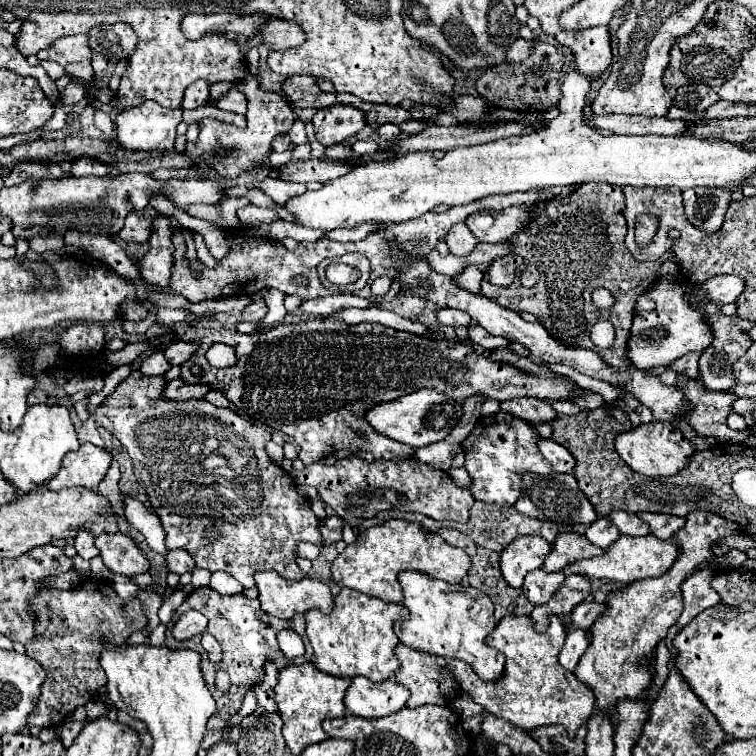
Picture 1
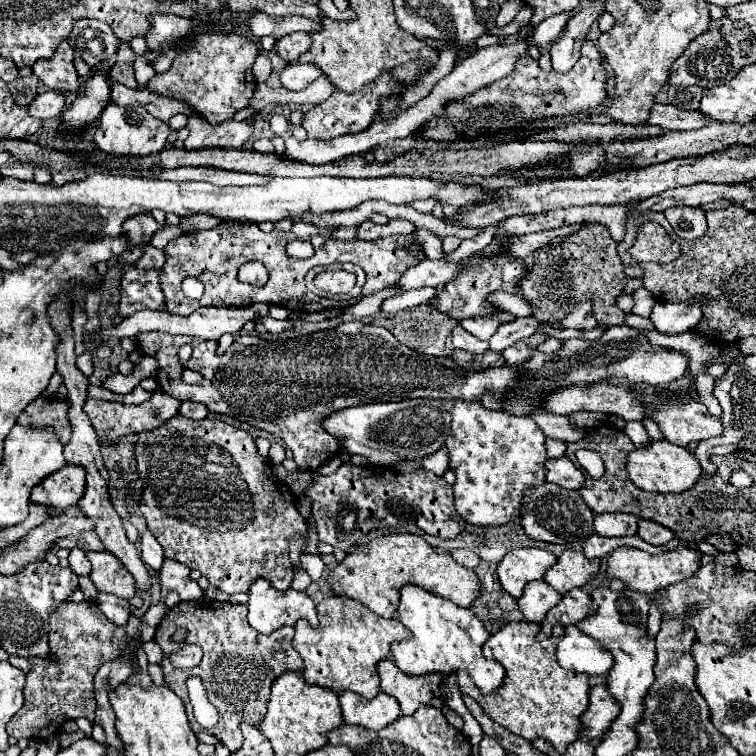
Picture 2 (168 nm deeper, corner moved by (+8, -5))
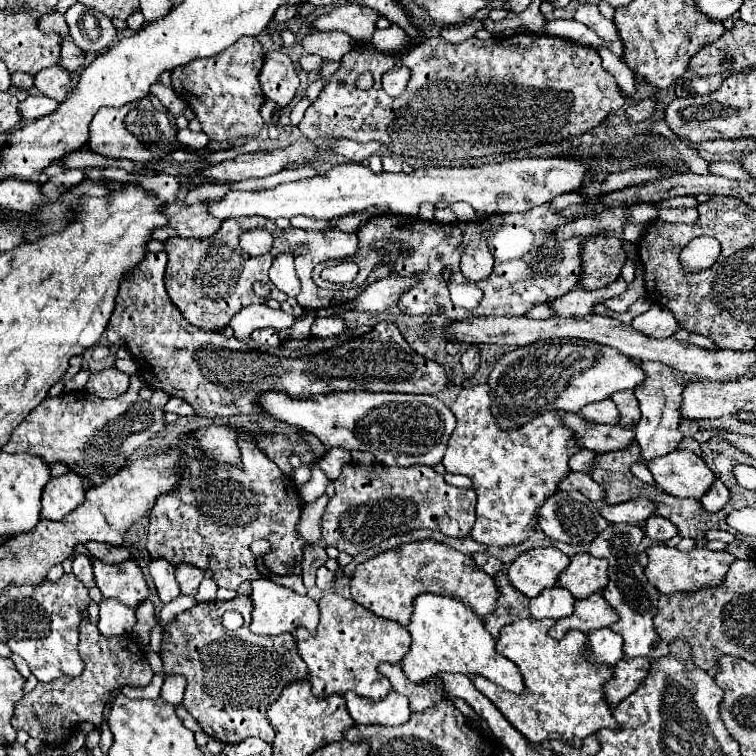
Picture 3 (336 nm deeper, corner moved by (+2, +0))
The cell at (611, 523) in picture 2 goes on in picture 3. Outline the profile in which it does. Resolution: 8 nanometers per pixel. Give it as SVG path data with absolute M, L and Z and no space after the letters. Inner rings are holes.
M643 497L621 505L605 505L601 509L601 517L607 523L629 523L629 525L643 523L645 519L649 519L651 513L655 513L655 505Z

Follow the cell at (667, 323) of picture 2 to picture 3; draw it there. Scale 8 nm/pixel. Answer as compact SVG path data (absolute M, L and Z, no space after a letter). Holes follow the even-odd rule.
M651 305L649 311L645 311L643 315L635 317L631 321L631 325L651 337L671 337L675 335L675 331L681 329L677 317L671 313L671 309L663 307L663 305Z

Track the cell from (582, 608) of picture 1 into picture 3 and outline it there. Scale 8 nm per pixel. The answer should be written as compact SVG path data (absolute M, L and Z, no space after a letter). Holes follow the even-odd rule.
M609 525L591 543L589 553L593 557L609 559L609 583L603 589L603 597L619 615L619 621L613 623L609 629L623 637L625 657L657 659L661 655L667 655L669 647L657 635L657 631L653 627L653 615L657 611L659 591L651 583L647 583L647 579L643 575L643 567L639 565L639 543L641 543L641 539L643 539L643 531L637 525Z

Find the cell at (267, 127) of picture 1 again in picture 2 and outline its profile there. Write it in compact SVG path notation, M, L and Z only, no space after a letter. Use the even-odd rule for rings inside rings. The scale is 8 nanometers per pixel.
M191 116L189 118L189 138L185 140L185 148L243 148L243 142L253 134L253 126L249 126L247 122L221 122L221 124L207 124L205 120Z

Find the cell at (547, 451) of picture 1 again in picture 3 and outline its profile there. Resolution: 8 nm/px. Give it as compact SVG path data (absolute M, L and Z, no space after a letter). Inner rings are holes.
M569 471L569 475L565 475L559 483L559 489L563 491L581 491L585 497L589 497L591 501L601 501L605 497L605 491L601 485L597 485L591 475L587 473L579 473L579 471Z

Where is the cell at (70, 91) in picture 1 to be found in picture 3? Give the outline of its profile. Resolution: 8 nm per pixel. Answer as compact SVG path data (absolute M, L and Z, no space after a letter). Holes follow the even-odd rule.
M29 95L25 101L21 101L19 113L23 115L25 121L35 121L39 117L53 113L57 107L59 107L59 101L55 101L47 95Z

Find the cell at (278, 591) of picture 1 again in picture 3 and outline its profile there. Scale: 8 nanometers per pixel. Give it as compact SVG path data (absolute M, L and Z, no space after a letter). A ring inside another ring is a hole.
M261 577L261 579L255 579L255 583L253 583L251 601L253 601L253 621L251 621L249 629L257 635L281 635L281 633L291 633L297 627L307 627L311 633L317 631L319 607L307 595L299 595L293 589L281 587L275 581Z

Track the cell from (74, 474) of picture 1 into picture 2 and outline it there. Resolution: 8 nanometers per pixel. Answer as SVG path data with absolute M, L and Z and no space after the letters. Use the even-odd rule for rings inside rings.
M63 466L59 472L47 476L31 492L35 504L63 512L69 506L75 506L85 492L85 470L79 466Z

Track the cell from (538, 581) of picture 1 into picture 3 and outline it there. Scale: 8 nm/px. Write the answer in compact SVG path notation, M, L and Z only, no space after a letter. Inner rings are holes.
M555 585L541 591L537 597L533 597L529 601L529 609L535 619L545 619L545 617L561 619L561 617L571 615L573 603L575 603L573 595L567 589Z

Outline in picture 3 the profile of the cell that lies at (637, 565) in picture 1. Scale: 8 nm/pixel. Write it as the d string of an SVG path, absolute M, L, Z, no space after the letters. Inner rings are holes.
M653 545L645 549L649 563L645 567L645 577L651 585L655 585L661 593L675 593L675 591L691 591L709 585L717 585L723 581L727 567L735 561L733 555L725 551L711 551L707 547L697 547L693 551L679 551L667 545Z

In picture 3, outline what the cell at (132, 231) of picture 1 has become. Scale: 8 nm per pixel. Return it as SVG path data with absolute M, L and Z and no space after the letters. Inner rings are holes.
M177 201L173 205L165 205L163 213L167 215L169 223L163 227L157 227L157 231L151 233L151 237L159 241L167 241L169 237L175 237L175 235L203 239L213 235L221 225L221 221L211 217L201 203L187 207Z

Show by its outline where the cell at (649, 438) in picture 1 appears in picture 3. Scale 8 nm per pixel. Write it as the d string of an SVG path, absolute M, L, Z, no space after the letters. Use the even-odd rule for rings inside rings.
M677 449L647 463L655 483L669 495L701 499L715 481L705 461L689 449Z

